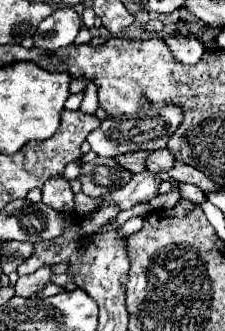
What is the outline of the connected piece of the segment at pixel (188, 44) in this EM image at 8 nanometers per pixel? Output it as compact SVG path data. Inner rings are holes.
M166 36L166 44L172 50L172 56L182 64L196 64L204 54L204 46L196 40L196 36Z

